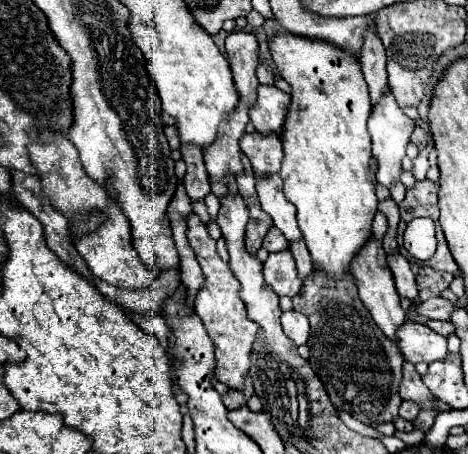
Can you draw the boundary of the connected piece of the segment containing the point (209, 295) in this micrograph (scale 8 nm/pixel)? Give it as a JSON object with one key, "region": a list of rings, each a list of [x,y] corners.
{"region":[[[191,212],[185,216],[187,220],[187,240],[197,256],[197,262],[205,274],[205,284],[195,296],[195,310],[201,316],[211,340],[215,342],[215,378],[229,388],[243,388],[243,380],[249,370],[249,350],[253,346],[253,340],[259,332],[259,326],[247,318],[247,310],[243,300],[239,298],[239,282],[235,280],[229,264],[225,264],[217,250],[215,250],[215,240],[207,234],[207,226],[201,224],[201,220]]]}

